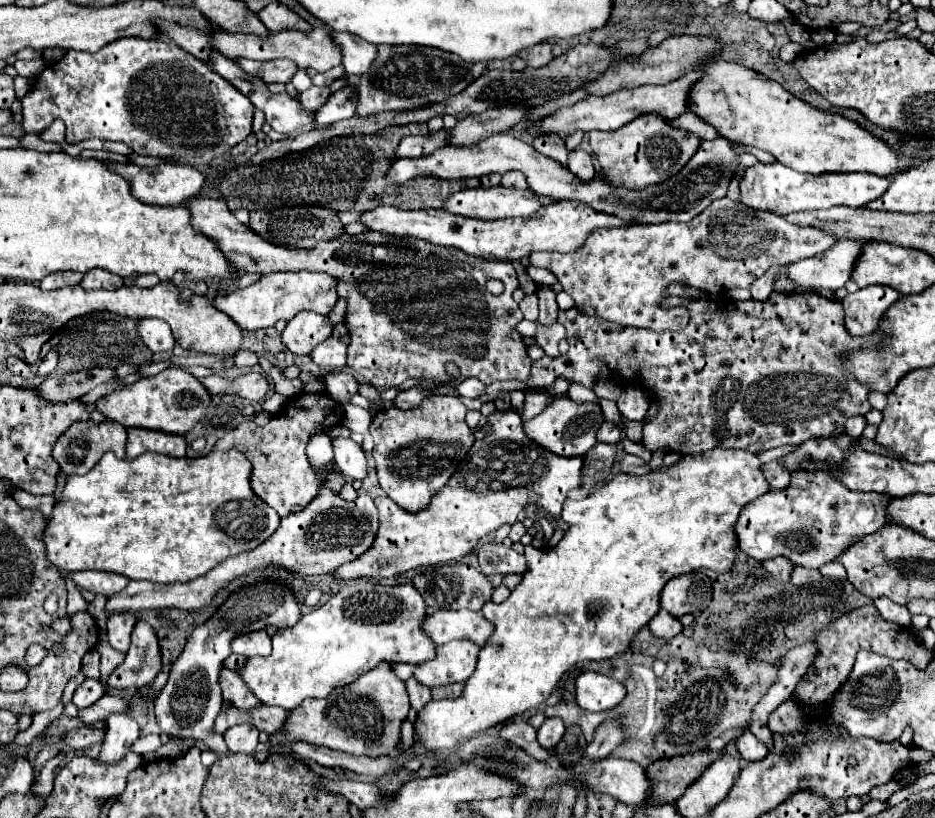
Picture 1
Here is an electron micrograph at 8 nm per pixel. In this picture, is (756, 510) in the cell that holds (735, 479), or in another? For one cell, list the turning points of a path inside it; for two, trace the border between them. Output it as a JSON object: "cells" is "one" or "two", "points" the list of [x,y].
{"cells":"two","points":[[738,552],[738,543],[733,531],[733,525],[736,525],[737,519],[745,505],[755,501],[755,499],[758,499],[770,490]]}

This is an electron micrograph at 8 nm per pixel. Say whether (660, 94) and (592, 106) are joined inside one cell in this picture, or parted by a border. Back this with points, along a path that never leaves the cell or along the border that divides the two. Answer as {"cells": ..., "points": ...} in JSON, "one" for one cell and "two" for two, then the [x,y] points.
{"cells":"one","points":[[627,103]]}

